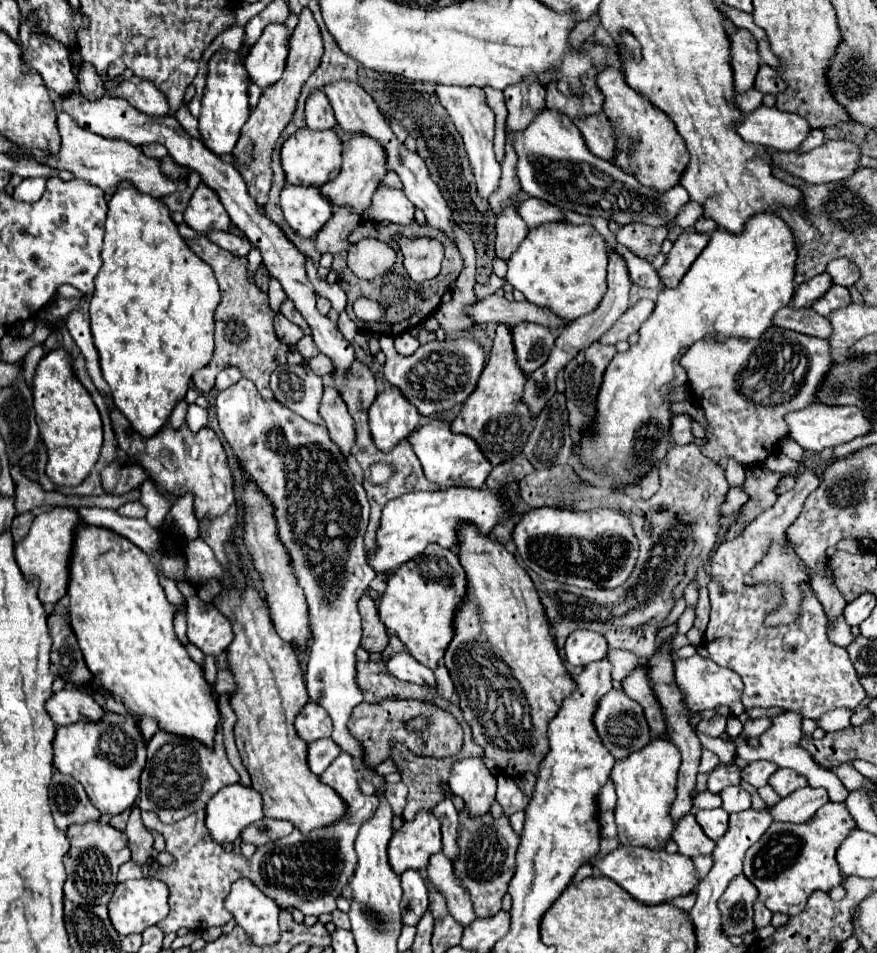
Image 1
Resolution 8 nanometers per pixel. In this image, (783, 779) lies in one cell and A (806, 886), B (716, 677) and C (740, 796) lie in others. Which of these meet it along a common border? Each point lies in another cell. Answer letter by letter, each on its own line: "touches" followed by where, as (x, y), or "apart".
A: apart
B: apart
C: apart

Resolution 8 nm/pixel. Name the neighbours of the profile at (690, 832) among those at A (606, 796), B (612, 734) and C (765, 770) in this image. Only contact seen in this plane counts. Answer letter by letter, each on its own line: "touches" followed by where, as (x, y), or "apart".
A: apart
B: apart
C: apart

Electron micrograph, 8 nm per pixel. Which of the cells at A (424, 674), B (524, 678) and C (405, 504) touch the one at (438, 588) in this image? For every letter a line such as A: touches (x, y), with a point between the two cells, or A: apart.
A: touches (417, 660)
B: touches (459, 606)
C: touches (422, 553)

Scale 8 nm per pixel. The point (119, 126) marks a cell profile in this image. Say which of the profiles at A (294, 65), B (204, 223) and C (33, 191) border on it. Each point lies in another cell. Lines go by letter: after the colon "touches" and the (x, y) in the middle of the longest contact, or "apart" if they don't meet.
A: touches (247, 188)
B: touches (219, 199)
C: apart

